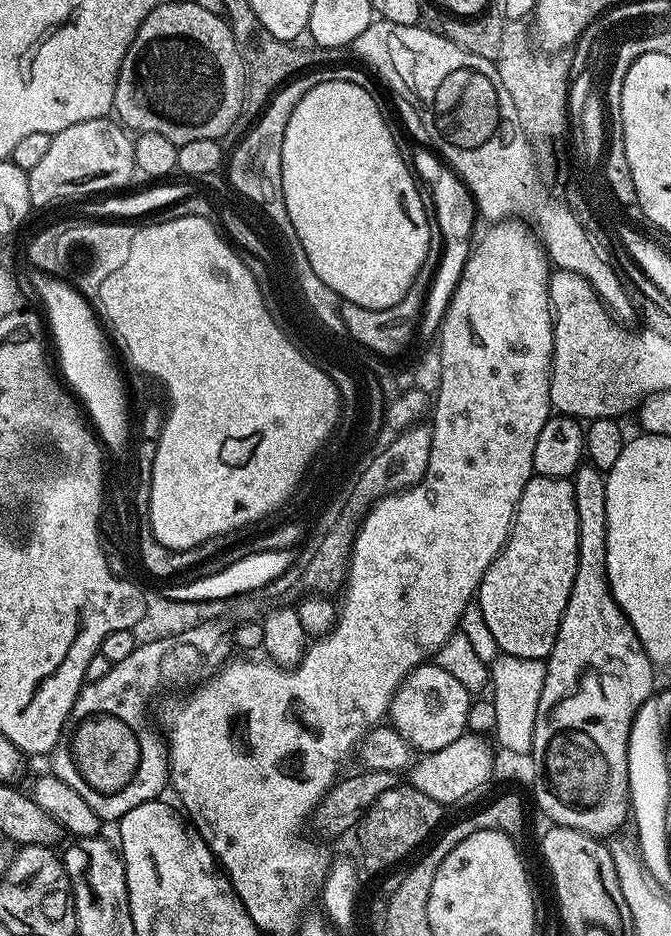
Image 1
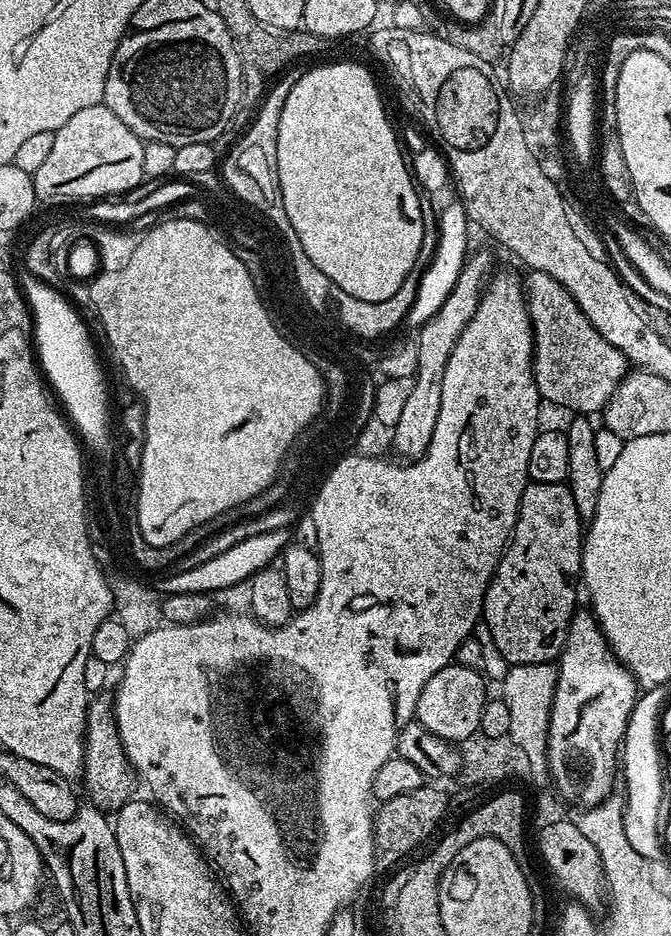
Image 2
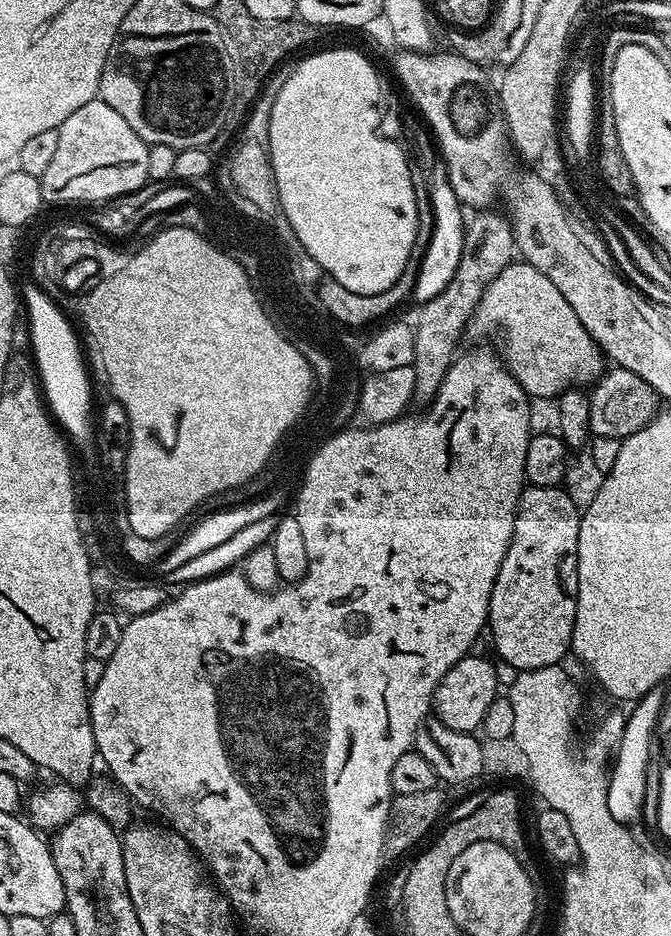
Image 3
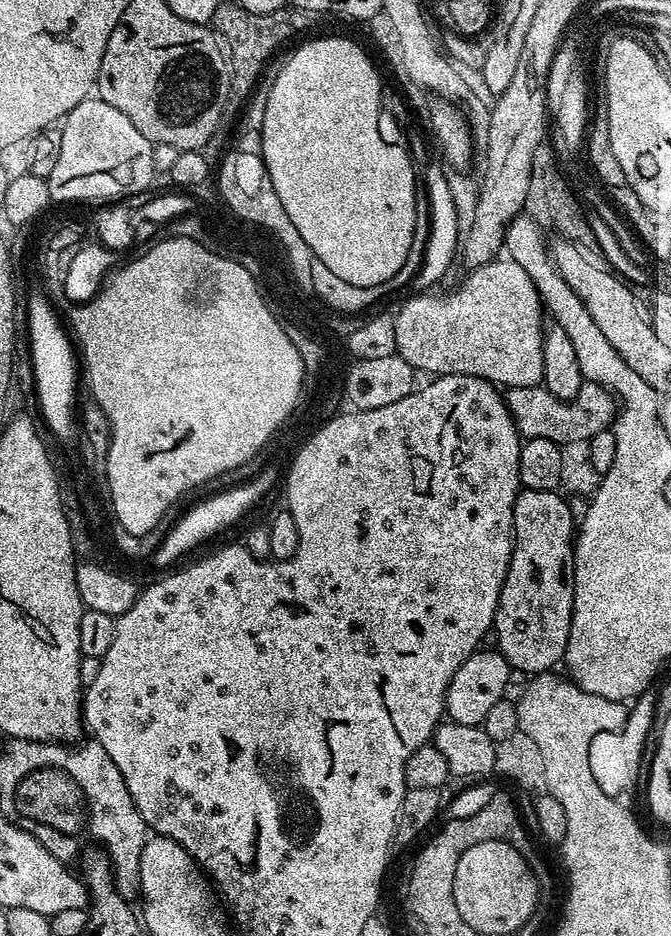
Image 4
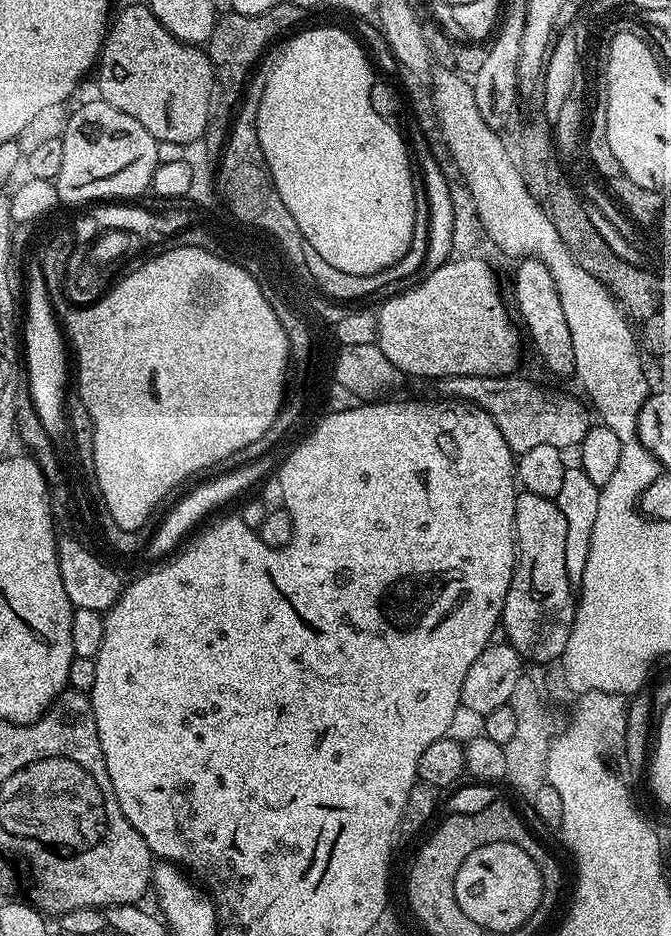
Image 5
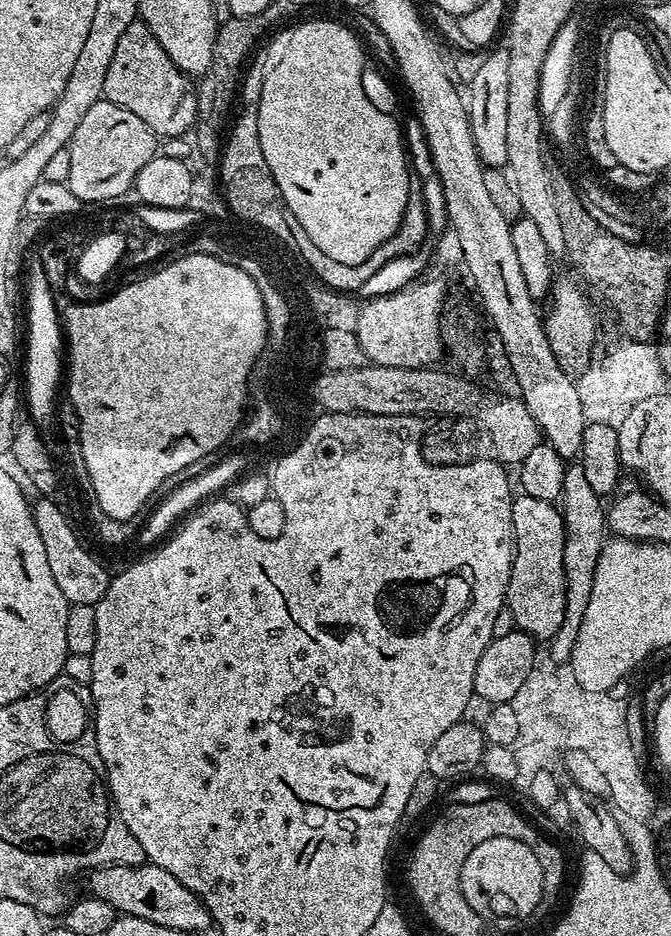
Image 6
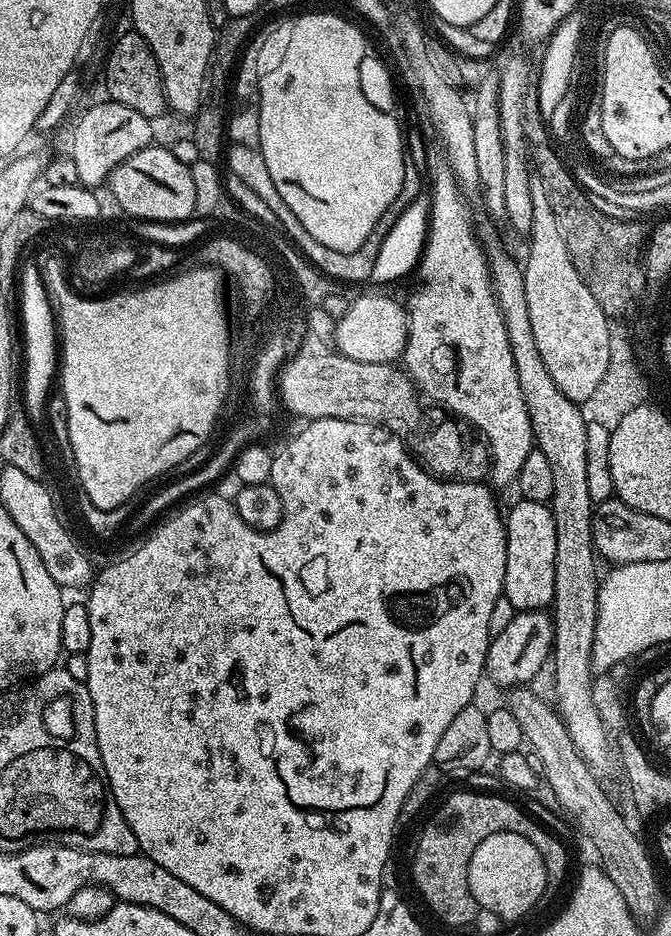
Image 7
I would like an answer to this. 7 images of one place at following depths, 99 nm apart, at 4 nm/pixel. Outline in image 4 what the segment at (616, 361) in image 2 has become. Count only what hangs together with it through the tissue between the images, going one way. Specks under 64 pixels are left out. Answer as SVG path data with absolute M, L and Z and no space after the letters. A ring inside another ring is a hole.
M497 258L488 264L479 264L467 273L457 292L449 296L416 294L395 313L397 339L396 355L405 359L417 373L432 372L437 376L477 376L501 389L535 388L543 381L543 342L546 331L546 307L536 288L510 258Z

